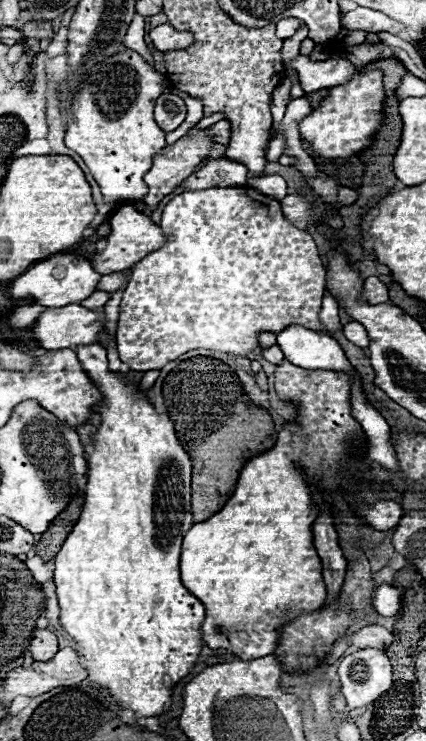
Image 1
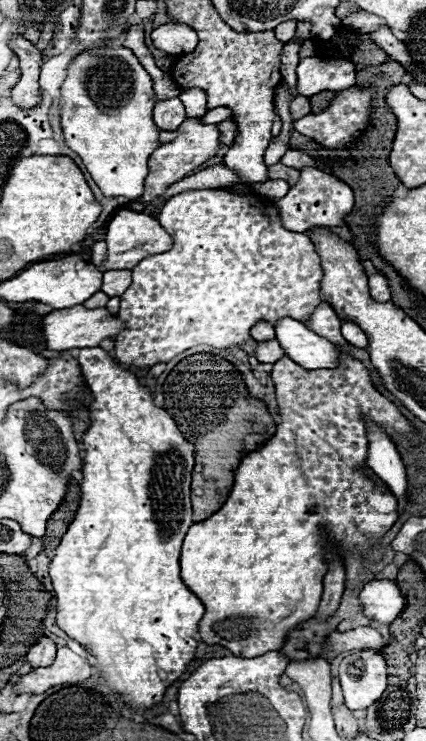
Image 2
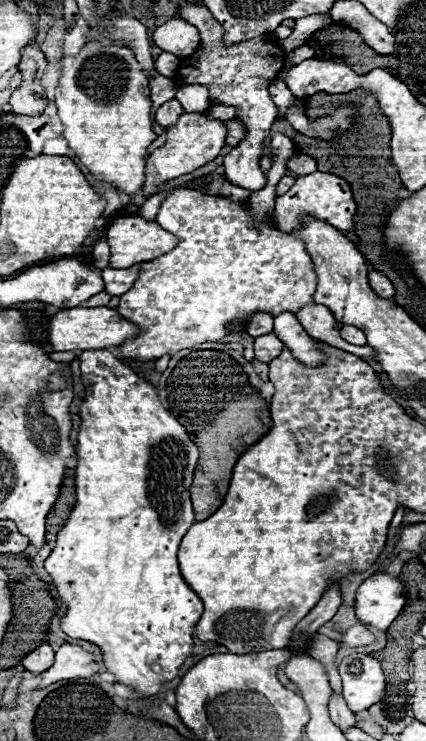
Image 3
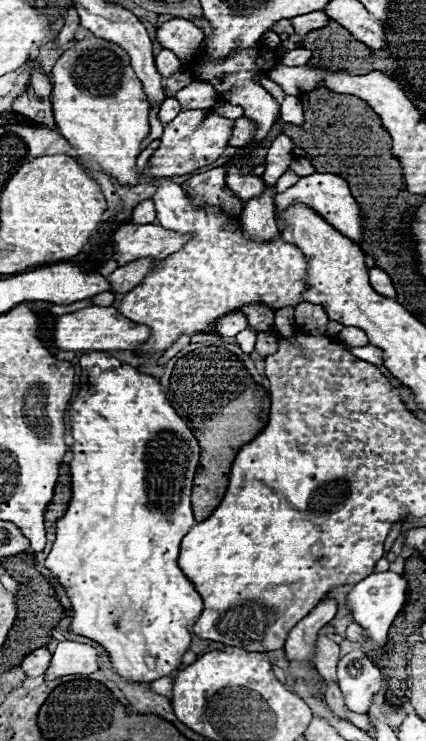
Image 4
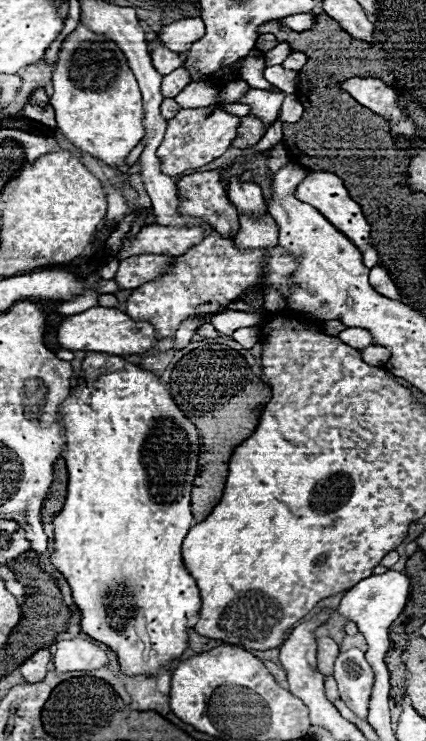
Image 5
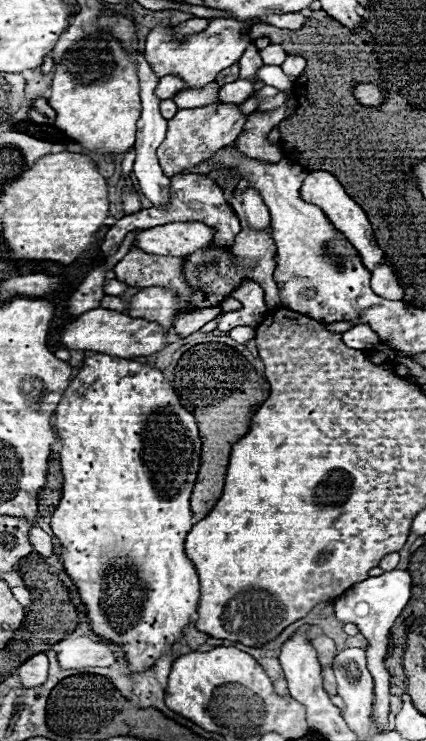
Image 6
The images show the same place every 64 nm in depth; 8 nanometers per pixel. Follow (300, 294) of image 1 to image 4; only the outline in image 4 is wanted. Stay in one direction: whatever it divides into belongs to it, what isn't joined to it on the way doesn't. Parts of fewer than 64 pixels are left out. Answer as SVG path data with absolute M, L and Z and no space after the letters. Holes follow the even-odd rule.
M168 178L154 180L156 194L156 222L162 228L190 234L190 240L184 244L178 254L168 256L164 260L154 262L154 270L138 284L134 286L120 302L120 312L130 318L132 322L146 324L150 328L150 338L146 340L146 346L138 346L138 350L132 350L134 354L152 354L152 352L164 352L168 350L182 334L198 336L198 334L212 334L216 332L216 324L222 316L238 312L242 306L252 304L264 304L272 310L278 310L282 306L298 306L304 298L306 288L306 272L308 272L308 260L298 250L298 246L284 242L282 238L274 238L270 242L254 242L246 238L242 230L240 218L230 218L222 206L194 206L192 198L182 190L180 184L174 184Z

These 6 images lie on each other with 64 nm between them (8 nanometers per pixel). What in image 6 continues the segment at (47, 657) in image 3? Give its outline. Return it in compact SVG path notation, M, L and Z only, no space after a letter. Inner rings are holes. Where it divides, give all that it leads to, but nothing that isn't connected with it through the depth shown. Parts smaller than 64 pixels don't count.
M44 652L32 656L18 668L18 676L26 688L34 688L46 682L48 678L48 658Z

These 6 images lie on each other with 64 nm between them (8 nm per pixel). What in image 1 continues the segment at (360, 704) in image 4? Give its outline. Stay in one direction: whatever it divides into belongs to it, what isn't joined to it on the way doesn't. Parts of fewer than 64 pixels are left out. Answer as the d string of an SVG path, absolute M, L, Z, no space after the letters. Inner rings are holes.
M362 648L346 656L338 668L348 708L362 708L392 688L392 662L386 650Z

